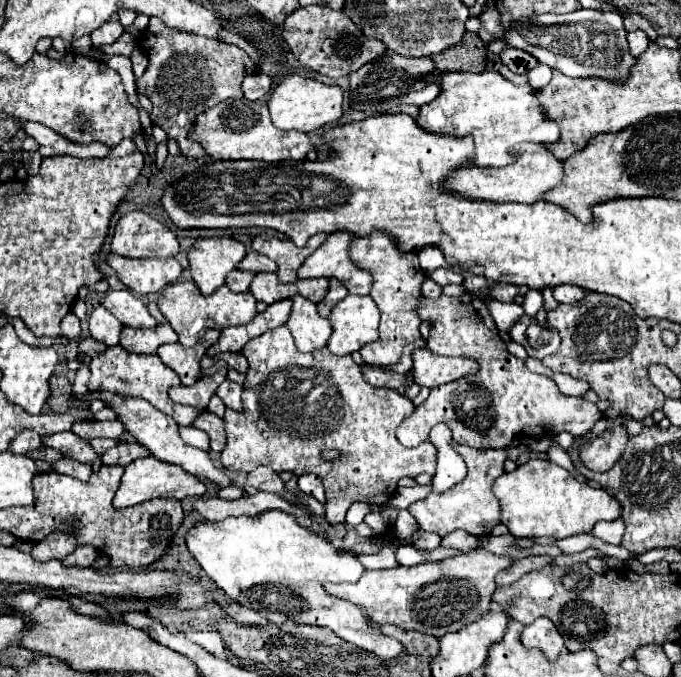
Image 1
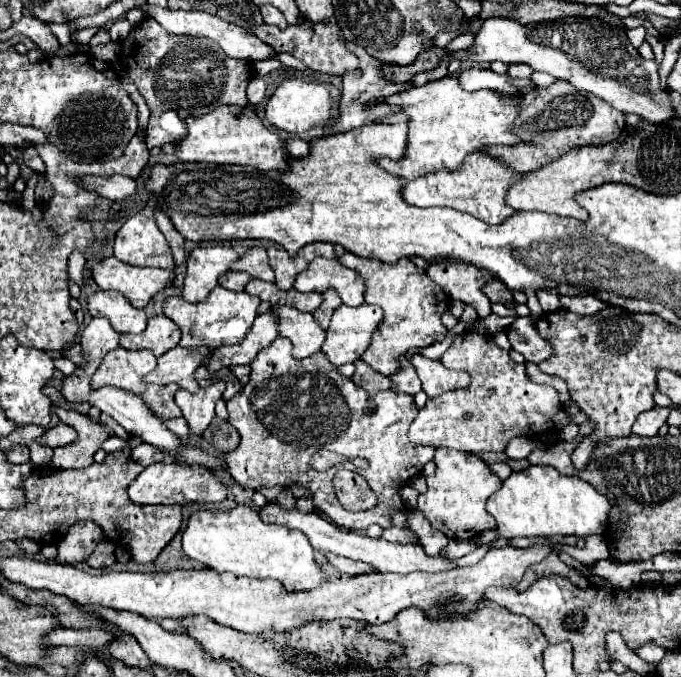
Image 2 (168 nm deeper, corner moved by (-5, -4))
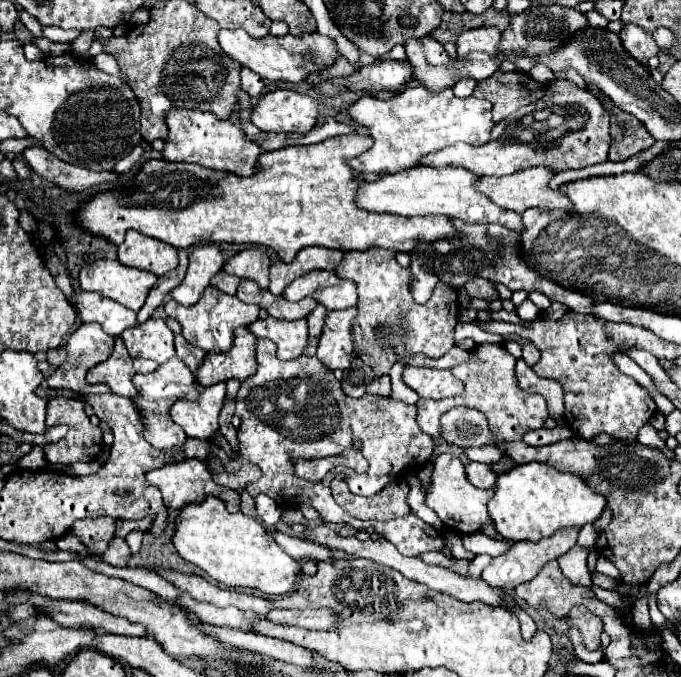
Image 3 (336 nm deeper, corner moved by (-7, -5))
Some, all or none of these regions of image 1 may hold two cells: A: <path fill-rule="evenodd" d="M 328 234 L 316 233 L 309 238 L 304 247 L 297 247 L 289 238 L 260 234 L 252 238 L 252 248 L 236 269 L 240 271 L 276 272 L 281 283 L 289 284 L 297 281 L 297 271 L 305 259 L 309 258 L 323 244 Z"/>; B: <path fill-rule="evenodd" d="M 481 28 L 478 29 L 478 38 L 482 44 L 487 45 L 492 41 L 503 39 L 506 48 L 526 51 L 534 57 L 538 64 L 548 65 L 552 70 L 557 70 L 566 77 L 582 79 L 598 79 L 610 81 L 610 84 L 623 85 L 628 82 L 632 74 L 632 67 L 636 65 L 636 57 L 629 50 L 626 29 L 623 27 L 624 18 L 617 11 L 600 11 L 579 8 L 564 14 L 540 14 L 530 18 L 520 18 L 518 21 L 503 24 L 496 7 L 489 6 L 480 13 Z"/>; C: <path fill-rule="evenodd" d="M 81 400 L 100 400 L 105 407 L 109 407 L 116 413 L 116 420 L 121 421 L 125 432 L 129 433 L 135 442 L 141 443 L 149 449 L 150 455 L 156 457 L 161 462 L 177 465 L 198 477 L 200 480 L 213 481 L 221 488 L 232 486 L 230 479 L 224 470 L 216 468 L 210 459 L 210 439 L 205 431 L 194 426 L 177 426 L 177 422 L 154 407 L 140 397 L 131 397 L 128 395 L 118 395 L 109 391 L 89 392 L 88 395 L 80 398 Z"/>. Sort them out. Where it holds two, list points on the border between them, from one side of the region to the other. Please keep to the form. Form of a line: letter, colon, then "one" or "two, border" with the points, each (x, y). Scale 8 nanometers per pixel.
A: two, border (251, 248), (267, 255), (276, 264), (276, 272)
B: one
C: two, border (178, 426), (178, 433), (185, 442), (208, 452)

